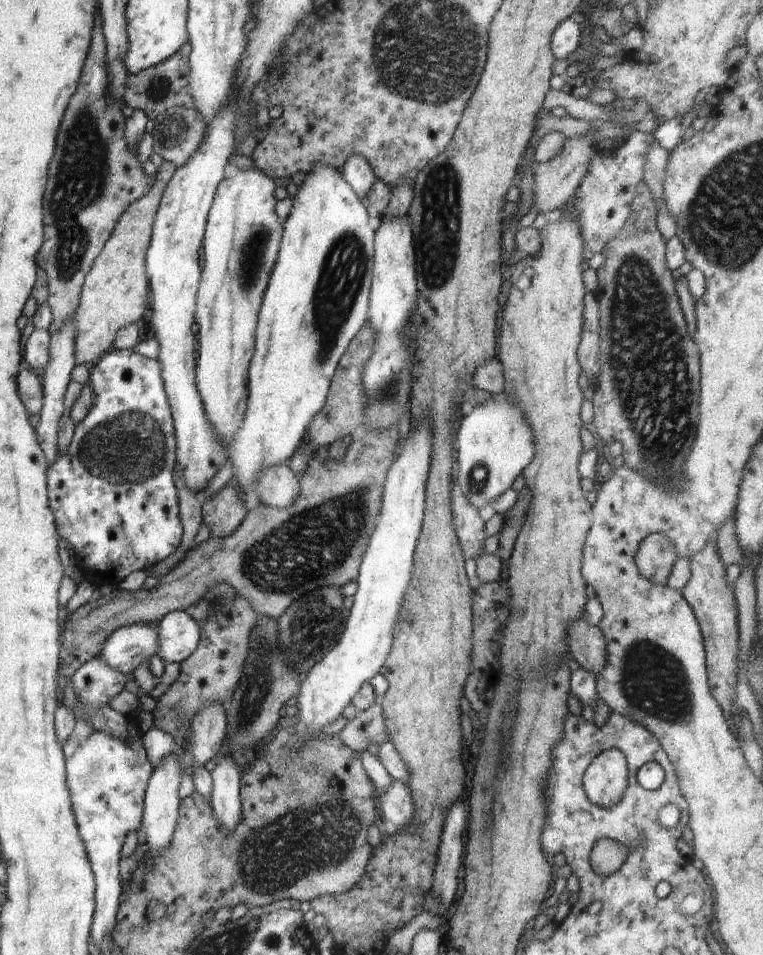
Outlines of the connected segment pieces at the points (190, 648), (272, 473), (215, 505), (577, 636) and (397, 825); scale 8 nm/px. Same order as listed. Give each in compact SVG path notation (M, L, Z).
M186 611L170 612L158 623L158 652L170 664L186 660L199 644L201 634L196 620Z
M287 462L262 468L262 472L258 474L260 501L278 510L288 508L300 494L299 478L300 476L288 466Z
M231 478L202 505L203 523L210 528L213 538L224 538L236 531L248 511L247 501L238 488L238 482Z
M584 616L566 628L566 646L569 656L580 664L581 668L598 675L606 664L606 642L600 626L588 624Z
M392 778L392 786L388 786L386 792L376 792L376 801L377 808L382 813L382 828L387 834L396 834L412 824L416 806L412 802L410 789L404 782Z

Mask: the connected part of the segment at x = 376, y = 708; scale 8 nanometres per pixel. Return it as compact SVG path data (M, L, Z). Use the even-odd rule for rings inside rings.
M377 701L370 708L358 711L352 720L347 721L338 737L350 750L360 752L367 750L370 744L380 746L382 742L389 740L381 708L381 703Z

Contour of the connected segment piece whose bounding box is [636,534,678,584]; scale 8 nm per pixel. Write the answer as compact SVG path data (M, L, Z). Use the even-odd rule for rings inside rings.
M664 534L648 535L638 546L638 570L646 580L652 580L654 584L654 560L656 556L662 556L662 560L676 560L678 554L674 546L668 542Z

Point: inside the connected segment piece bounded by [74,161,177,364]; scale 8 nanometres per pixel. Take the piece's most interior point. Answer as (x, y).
(115, 290)

